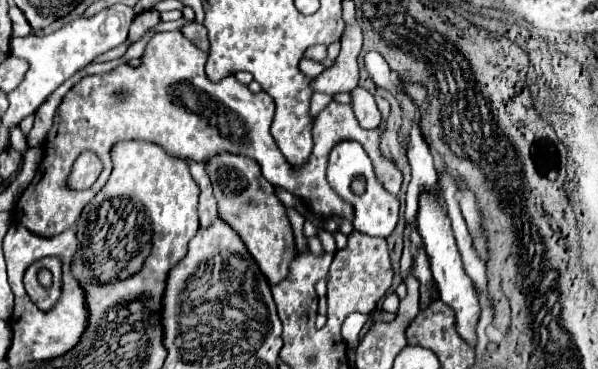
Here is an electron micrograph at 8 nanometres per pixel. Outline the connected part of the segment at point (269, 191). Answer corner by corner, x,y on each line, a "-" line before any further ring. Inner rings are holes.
220,152
204,162
210,182
214,186
214,198
218,202
218,216
230,224
252,252
262,274
268,280
282,280
288,272
290,260
296,254
292,226
286,218
284,204
276,198
274,186
262,176
260,166
242,154

